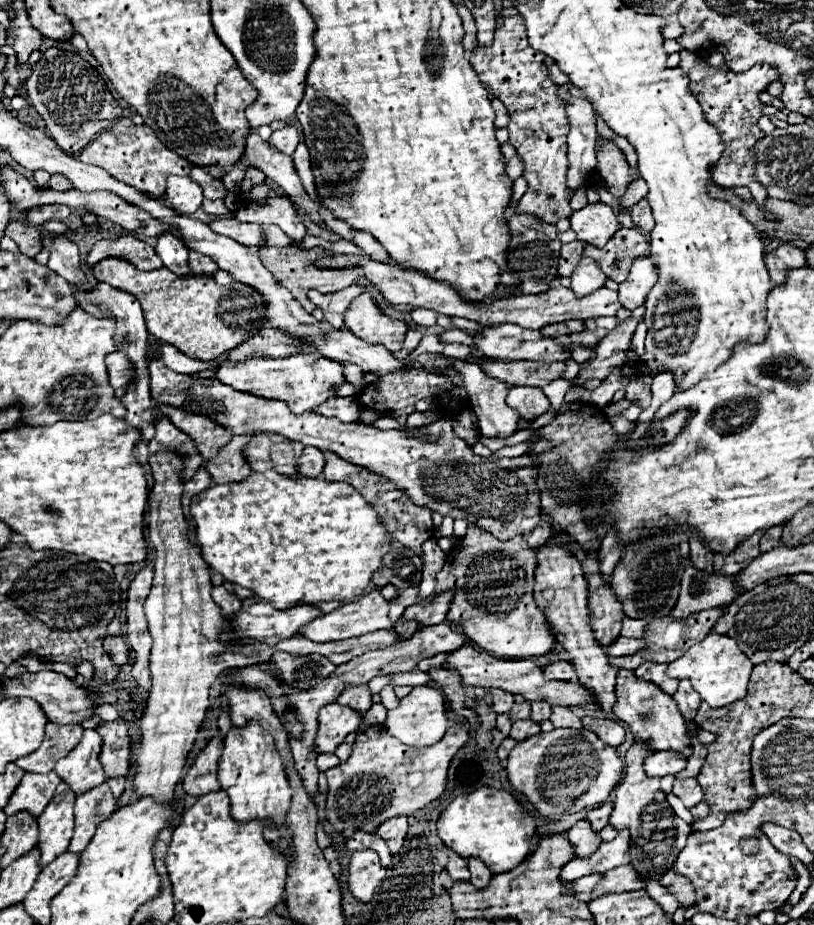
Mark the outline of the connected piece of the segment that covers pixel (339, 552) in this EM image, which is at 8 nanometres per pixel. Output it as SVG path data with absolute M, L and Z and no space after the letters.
M252 473L250 477L246 477L246 481L240 483L226 483L226 485L212 485L204 491L200 491L198 495L192 497L190 503L190 515L196 521L196 539L202 551L202 559L214 569L218 571L226 581L252 589L258 597L270 601L276 609L288 609L292 605L298 603L320 603L320 601L352 601L356 599L370 583L372 573L378 571L382 567L382 557L390 551L390 539L388 539L388 531L384 529L384 525L378 521L378 515L374 513L372 505L364 501L364 497L348 483L330 483L324 479L308 479L308 477L286 477L280 473Z

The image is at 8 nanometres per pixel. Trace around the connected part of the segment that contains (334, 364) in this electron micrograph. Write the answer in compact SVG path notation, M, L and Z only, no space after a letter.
M292 355L284 359L270 359L270 357L248 357L244 361L222 361L218 365L216 377L230 385L236 391L252 393L266 399L280 399L286 401L294 413L312 411L322 401L336 397L336 387L344 383L344 365L338 361L330 361L322 355Z

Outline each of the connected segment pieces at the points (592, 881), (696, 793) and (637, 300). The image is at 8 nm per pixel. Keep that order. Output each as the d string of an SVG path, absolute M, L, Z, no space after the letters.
M592 873L592 875L586 875L586 877L578 879L578 881L574 881L576 893L578 893L578 895L580 895L580 893L592 893L594 885L598 885L598 881L600 881L602 877L604 877L602 873Z
M676 779L674 781L674 787L672 787L672 793L682 799L682 803L690 809L694 805L698 805L702 799L704 799L704 793L702 793L702 787L698 785L696 779Z
M652 255L636 257L628 279L624 283L620 283L620 289L618 289L620 303L626 309L634 309L634 307L642 305L646 301L646 295L652 289L656 277L658 277L658 267L654 265Z

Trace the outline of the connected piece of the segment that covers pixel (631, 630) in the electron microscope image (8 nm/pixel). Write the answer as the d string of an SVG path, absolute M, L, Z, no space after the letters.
M624 617L624 619L622 619L622 631L620 631L620 635L622 635L622 637L634 637L634 639L640 639L644 627L646 627L646 621Z

